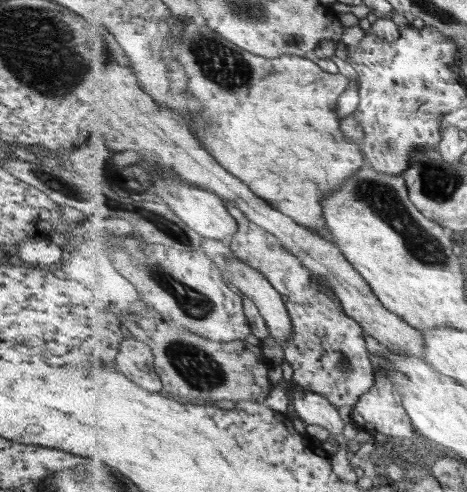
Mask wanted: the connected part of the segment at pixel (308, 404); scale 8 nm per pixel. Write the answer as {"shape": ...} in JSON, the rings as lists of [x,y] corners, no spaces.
{"shape":[[[289,362],[281,364],[283,379],[292,390],[292,405],[304,424],[317,424],[326,428],[331,436],[343,434],[346,422],[341,418],[339,410],[323,394],[311,392],[307,388],[299,386],[294,381],[293,368]]]}

